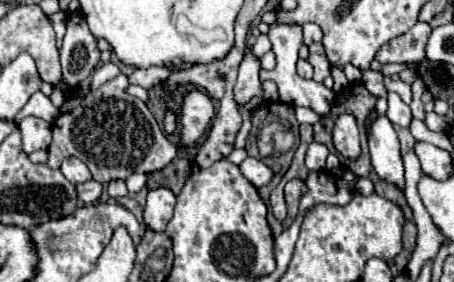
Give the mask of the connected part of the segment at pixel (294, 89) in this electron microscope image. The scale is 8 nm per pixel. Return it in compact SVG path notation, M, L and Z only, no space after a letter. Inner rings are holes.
M276 21L270 25L270 31L268 31L268 37L272 41L272 51L276 53L276 67L272 71L265 69L260 70L260 80L272 79L276 85L278 85L278 91L280 91L280 99L284 103L290 103L290 105L304 105L304 107L312 107L316 113L320 113L322 117L330 111L332 107L332 101L334 101L334 91L328 89L326 85L322 83L316 83L314 79L304 79L298 75L296 71L296 61L298 61L298 49L302 45L302 27L296 25L296 23L282 23L282 21Z

